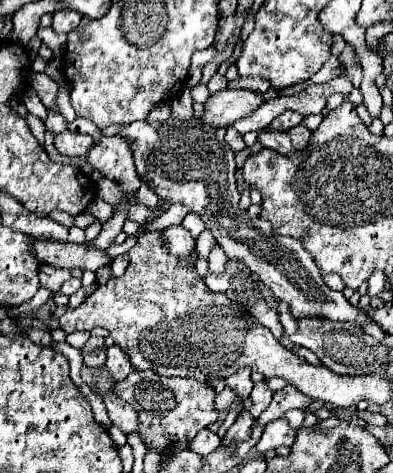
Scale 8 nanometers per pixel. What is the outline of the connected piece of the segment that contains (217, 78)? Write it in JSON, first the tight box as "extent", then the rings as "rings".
{"extent":[207,73,228,94],"rings":[[[215,73],[213,77],[208,81],[207,88],[210,94],[225,90],[228,86],[228,81],[225,76]]]}

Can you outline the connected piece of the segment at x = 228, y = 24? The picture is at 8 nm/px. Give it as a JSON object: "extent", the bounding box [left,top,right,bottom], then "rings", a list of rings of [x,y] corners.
{"extent":[215,15,236,43],"rings":[[[231,15],[219,20],[218,29],[215,35],[216,42],[226,43],[232,36],[236,27],[236,17]]]}

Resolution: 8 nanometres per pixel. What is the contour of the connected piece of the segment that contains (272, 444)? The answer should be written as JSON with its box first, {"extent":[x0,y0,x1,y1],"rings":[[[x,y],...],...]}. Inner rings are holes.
{"extent":[256,420,296,452],"rings":[[[274,420],[266,426],[260,442],[256,444],[258,452],[268,452],[268,450],[276,450],[278,446],[292,446],[296,438],[296,430],[284,420]]]}

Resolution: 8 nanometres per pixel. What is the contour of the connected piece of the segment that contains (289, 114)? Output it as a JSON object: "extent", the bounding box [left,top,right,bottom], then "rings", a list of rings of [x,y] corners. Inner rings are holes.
{"extent":[270,110,302,132],"rings":[[[286,110],[284,114],[280,114],[272,124],[270,124],[270,128],[272,130],[276,130],[276,132],[282,132],[282,130],[290,130],[292,126],[298,126],[300,122],[302,122],[302,114],[296,114],[296,112],[292,112],[292,110]]]}

